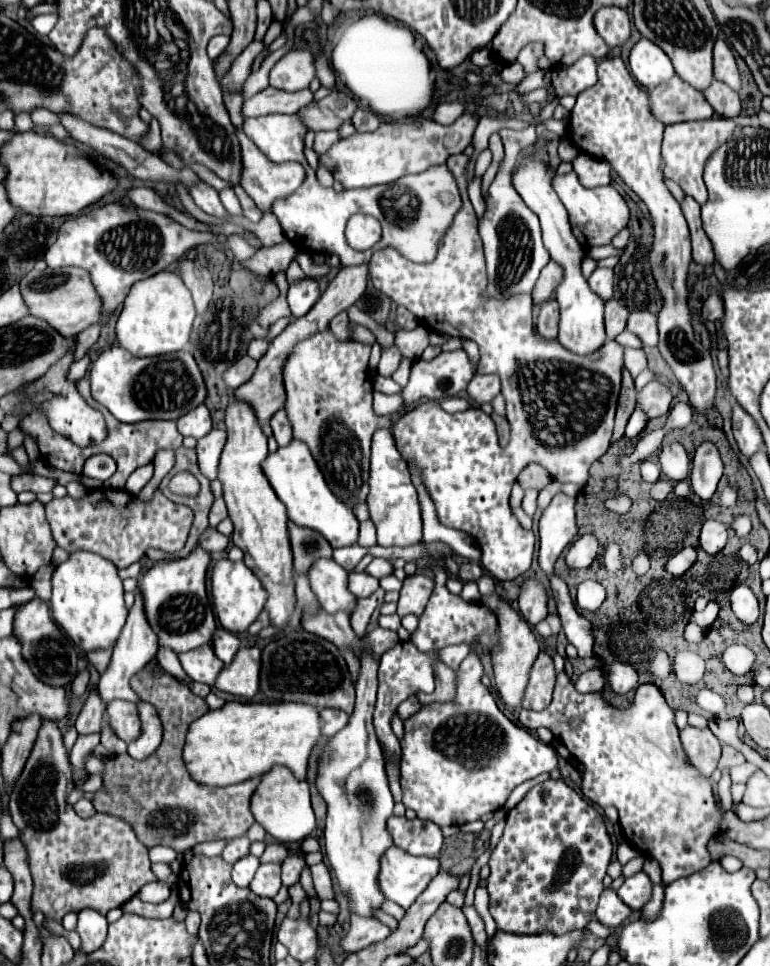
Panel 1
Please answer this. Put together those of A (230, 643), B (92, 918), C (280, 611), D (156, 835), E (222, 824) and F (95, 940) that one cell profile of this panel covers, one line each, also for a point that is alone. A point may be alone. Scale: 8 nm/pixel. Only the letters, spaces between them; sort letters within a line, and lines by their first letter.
A
B F
C
D E

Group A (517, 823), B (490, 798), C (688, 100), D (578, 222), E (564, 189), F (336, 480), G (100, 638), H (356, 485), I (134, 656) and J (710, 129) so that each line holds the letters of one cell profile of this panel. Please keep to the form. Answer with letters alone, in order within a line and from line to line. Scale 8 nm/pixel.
A
B
C
D E
F H
G
I
J

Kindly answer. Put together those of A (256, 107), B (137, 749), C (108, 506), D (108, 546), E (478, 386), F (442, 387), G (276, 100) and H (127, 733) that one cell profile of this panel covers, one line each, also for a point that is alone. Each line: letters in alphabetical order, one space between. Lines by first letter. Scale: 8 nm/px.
A G
B
C D
E
F
H

